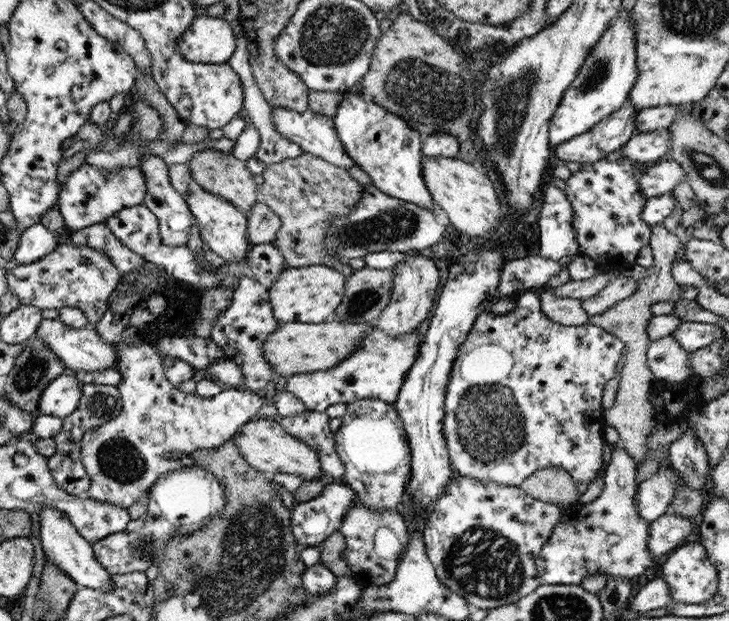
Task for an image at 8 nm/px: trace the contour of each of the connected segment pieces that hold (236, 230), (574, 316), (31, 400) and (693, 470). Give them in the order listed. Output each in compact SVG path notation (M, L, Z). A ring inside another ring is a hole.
M198 188L197 192L187 192L185 203L189 213L197 220L197 227L200 238L205 245L205 249L213 256L226 262L239 263L247 256L250 243L247 237L246 215L236 210L229 202L221 200L215 194L209 194Z
M542 289L539 293L541 312L553 322L563 326L581 326L587 323L587 313L581 307L581 301L571 298L557 298L551 289Z
M37 335L27 337L21 344L23 344L22 352L17 356L13 368L6 375L3 396L13 402L13 405L17 405L19 409L34 415L41 390L56 376L66 374L66 368Z
M686 427L679 439L668 446L671 467L685 484L696 491L699 490L707 477L707 453L701 441L697 441L697 433Z

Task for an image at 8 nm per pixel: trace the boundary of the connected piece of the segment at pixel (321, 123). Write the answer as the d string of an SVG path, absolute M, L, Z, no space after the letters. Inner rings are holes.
M271 106L271 123L273 123L273 129L281 137L287 139L287 142L291 141L292 144L299 146L302 152L308 152L313 156L317 156L317 158L333 164L333 166L348 169L354 165L353 159L350 159L343 152L341 141L337 138L337 133L335 133L335 127L333 127L331 118L315 114L315 112L309 110L293 112L293 110L285 110L279 108L279 106L277 108Z

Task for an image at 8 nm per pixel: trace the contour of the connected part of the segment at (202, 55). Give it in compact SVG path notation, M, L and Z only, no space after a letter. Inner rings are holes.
M199 14L177 38L175 47L186 61L221 64L235 50L235 35L223 18Z

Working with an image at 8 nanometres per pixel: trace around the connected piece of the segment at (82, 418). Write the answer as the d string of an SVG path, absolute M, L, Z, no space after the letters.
M80 384L80 387L81 398L79 398L77 408L62 419L59 432L52 438L55 443L55 452L45 459L47 459L47 466L51 471L51 477L55 479L58 488L71 496L85 499L85 493L89 486L89 475L87 475L79 458L79 439L87 431L112 419L121 410L121 403L119 391L114 386Z

